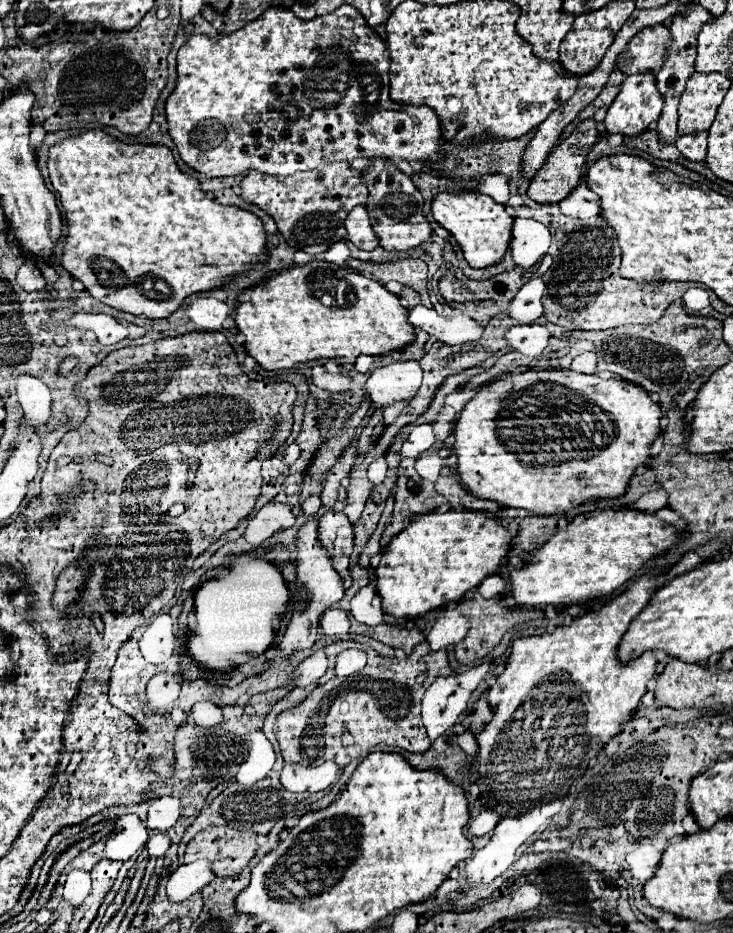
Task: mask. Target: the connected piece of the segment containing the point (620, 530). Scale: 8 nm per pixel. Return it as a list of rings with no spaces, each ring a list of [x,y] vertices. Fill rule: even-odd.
[[[632,508],[580,514],[566,528],[558,528],[520,570],[512,570],[510,594],[520,608],[584,604],[590,598],[612,594],[626,580],[634,578],[648,558],[666,552],[678,538],[678,530],[672,524]]]

